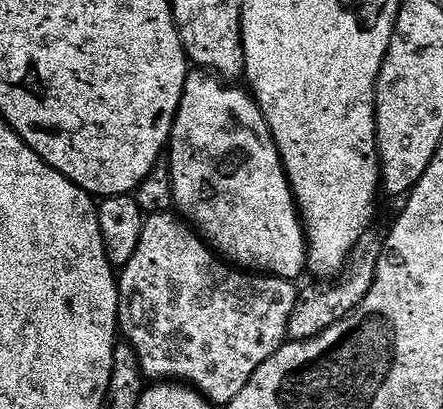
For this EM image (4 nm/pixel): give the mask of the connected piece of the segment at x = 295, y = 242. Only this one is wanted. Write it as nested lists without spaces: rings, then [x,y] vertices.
[[[190,69],[167,147],[173,205],[222,259],[246,272],[297,280],[307,270],[305,227],[267,120],[252,93],[242,90],[237,84],[226,84],[216,73]]]

